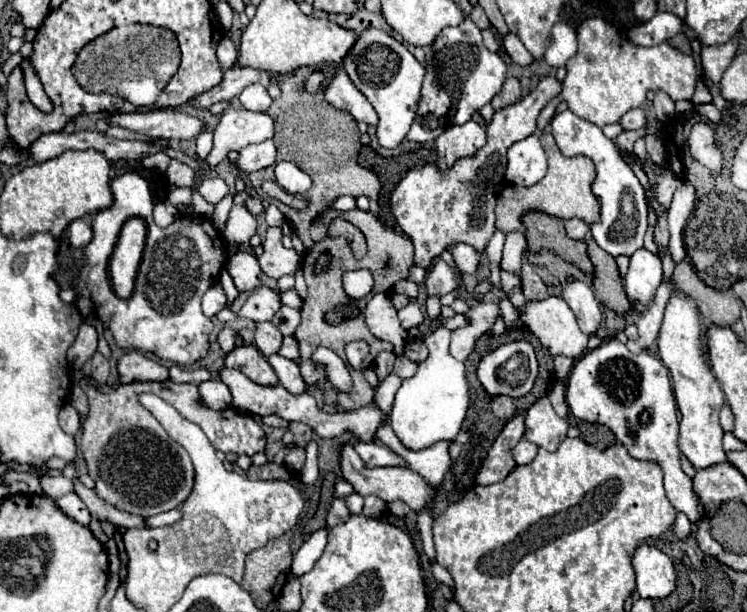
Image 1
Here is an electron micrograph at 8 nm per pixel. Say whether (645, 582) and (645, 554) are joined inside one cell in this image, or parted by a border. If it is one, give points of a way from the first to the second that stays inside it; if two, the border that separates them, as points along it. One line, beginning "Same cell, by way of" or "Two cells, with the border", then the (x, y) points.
Same cell, by way of (642, 568)

